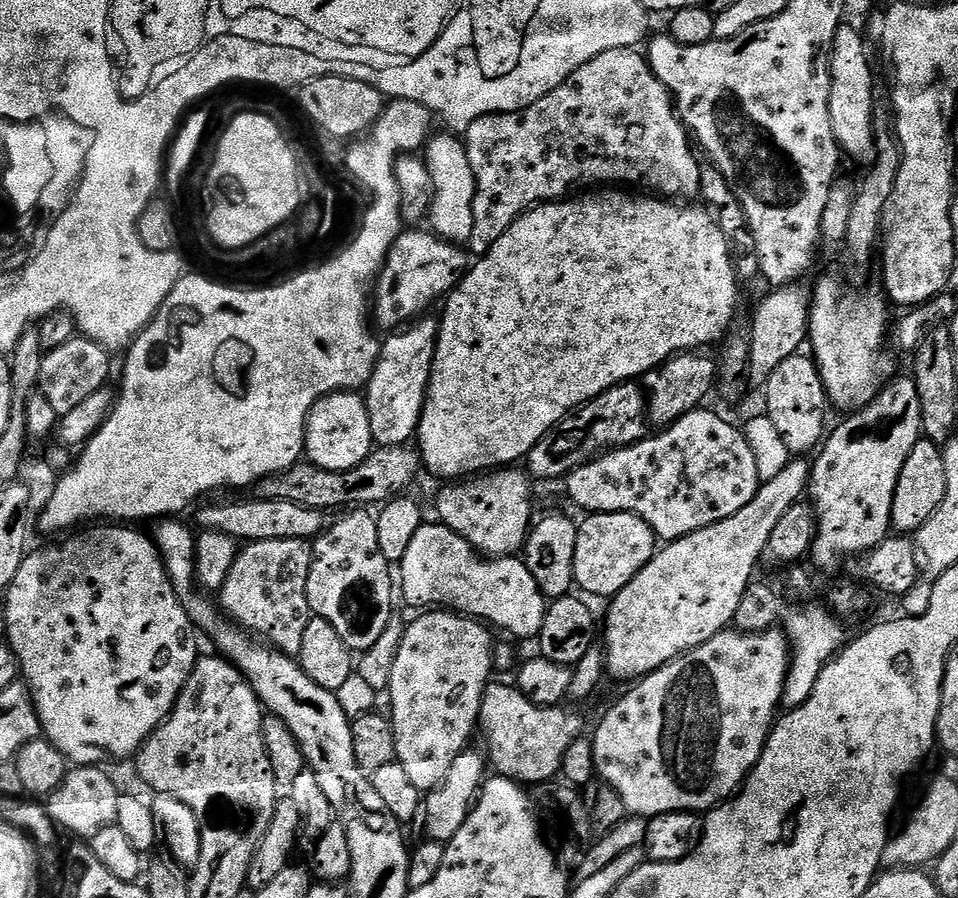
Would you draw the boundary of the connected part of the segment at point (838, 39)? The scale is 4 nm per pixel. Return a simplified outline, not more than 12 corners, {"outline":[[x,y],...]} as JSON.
{"outline":[[841,23],[828,58],[830,126],[841,153],[868,166],[872,64]]}

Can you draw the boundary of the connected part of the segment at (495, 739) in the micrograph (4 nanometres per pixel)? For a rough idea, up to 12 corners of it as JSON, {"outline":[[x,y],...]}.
{"outline":[[519,688],[484,691],[479,727],[499,775],[540,784],[584,720]]}

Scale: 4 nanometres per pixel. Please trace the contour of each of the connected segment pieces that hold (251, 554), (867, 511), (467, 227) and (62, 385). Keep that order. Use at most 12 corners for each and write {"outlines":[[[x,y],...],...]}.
{"outlines":[[[307,540],[245,543],[223,615],[293,658],[312,619]],[[910,378],[833,427],[811,461],[828,572],[890,535],[922,406]],[[433,135],[431,231],[467,245],[476,179],[463,139]],[[83,334],[44,353],[39,395],[57,417],[109,383],[108,349]]]}

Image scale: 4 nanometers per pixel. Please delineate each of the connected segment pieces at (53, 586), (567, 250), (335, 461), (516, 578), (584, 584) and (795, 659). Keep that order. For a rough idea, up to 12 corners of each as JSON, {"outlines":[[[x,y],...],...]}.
{"outlines":[[[151,535],[29,551],[7,647],[76,766],[139,753],[198,659]],[[707,207],[523,212],[439,317],[418,429],[512,466],[733,331]],[[359,391],[331,392],[309,410],[307,463],[354,470],[374,441]],[[434,520],[398,586],[437,606],[539,637],[547,597],[521,557],[486,557]],[[629,512],[585,515],[575,587],[611,598],[658,551]],[[827,607],[791,609],[785,709],[808,701],[846,643]]]}

